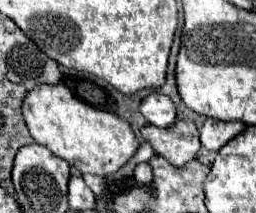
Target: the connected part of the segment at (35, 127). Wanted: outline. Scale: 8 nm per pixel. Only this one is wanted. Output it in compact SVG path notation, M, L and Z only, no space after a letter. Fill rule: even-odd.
M65 83L37 85L23 99L23 119L35 143L47 147L55 157L71 163L81 173L105 177L119 171L127 159L137 151L139 143L129 123L113 113L99 111L97 107L79 99Z

